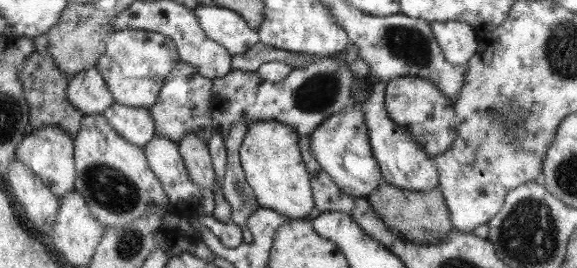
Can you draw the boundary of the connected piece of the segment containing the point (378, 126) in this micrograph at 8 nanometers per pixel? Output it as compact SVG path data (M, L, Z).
M371 78L370 92L363 103L365 124L368 128L368 135L374 158L381 169L383 182L390 185L408 189L410 191L428 191L439 185L439 173L434 163L434 158L430 157L426 150L411 136L411 133L402 126L396 125L389 118L385 108L385 88L386 82L375 81Z

